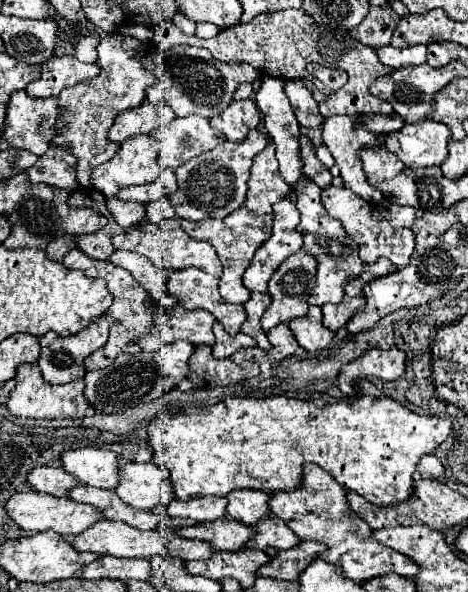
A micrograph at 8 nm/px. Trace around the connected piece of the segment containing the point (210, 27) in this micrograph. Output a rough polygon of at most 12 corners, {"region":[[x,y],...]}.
{"region":[[197,22],[195,34],[213,38],[220,29],[208,22]]}

